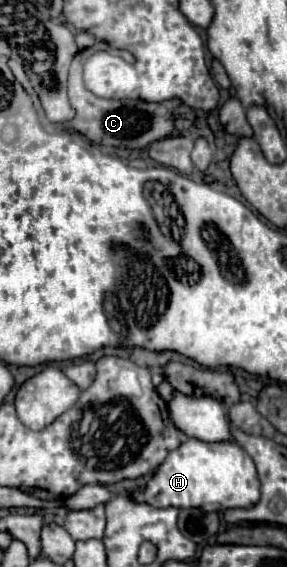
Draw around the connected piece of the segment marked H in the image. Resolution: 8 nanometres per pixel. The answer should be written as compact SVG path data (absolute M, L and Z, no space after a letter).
M188 439L164 459L142 489L132 489L130 497L136 503L150 503L154 507L224 511L230 507L252 507L260 499L260 481L256 477L254 461L234 441L202 443L200 439Z

